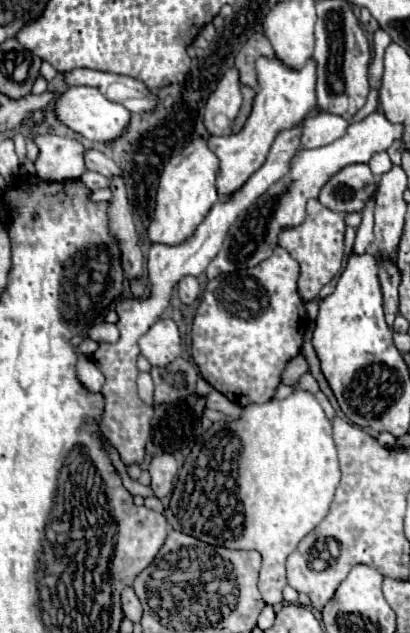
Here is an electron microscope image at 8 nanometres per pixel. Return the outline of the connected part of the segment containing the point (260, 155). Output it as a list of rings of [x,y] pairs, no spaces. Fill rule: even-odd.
[[[260,57],[256,61],[256,69],[258,69],[258,83],[260,83],[260,91],[254,97],[254,105],[252,105],[252,113],[246,121],[246,125],[242,127],[242,131],[238,135],[230,135],[230,137],[210,137],[208,145],[210,149],[220,157],[220,175],[216,179],[216,189],[220,197],[226,197],[230,193],[234,193],[236,189],[240,189],[248,177],[258,171],[262,167],[262,163],[268,157],[268,149],[274,141],[274,137],[288,129],[288,127],[296,127],[296,123],[302,123],[306,115],[310,115],[310,111],[314,111],[316,107],[316,61],[308,59],[308,63],[296,71],[290,69],[288,65],[280,63],[280,59],[272,57],[272,59],[264,59]]]

